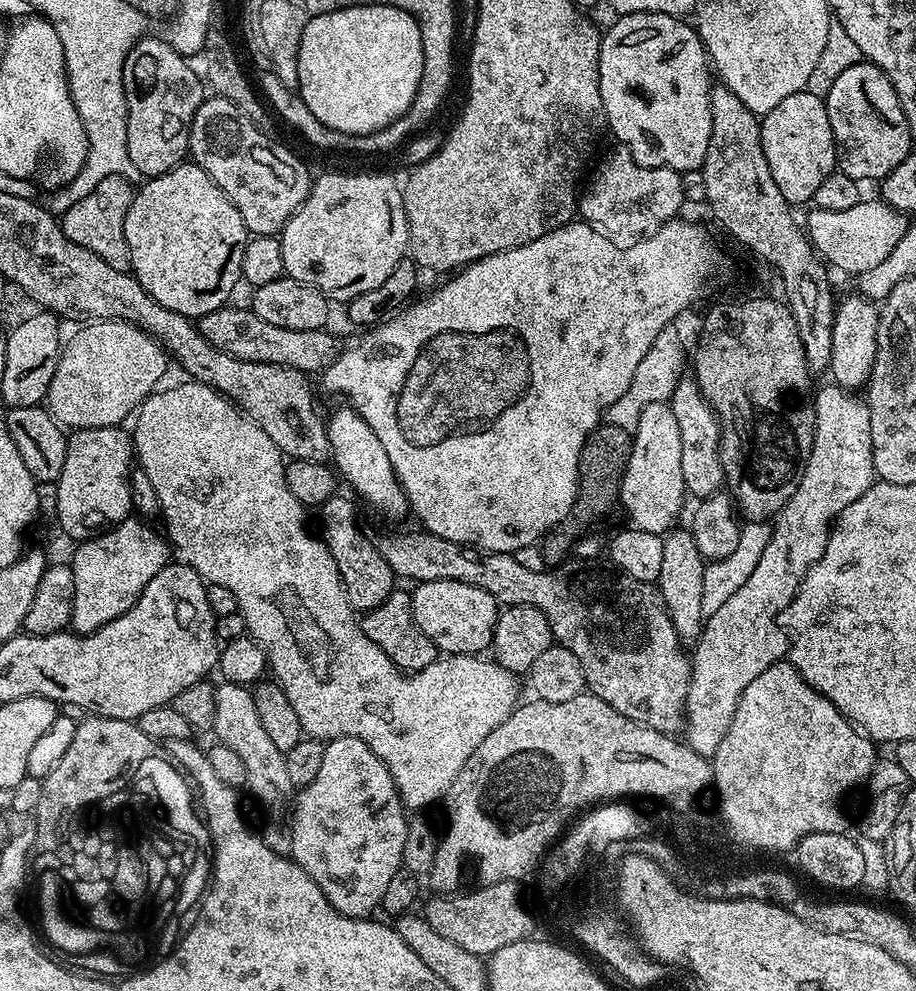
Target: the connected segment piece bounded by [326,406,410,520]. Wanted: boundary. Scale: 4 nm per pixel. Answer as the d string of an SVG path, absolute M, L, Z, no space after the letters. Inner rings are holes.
M350 406L336 408L326 420L328 440L332 444L331 463L335 471L357 492L355 495L361 501L365 500L374 511L388 520L400 520L409 515L408 499L394 474L394 466L390 466L390 458L378 442L374 430L366 426L366 422ZM344 475L344 476L343 476ZM360 496L361 497L360 497Z

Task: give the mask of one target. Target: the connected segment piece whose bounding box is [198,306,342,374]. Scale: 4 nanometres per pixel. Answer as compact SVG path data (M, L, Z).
M225 306L217 312L199 317L198 327L201 334L212 345L234 358L242 358L246 362L266 362L267 364L284 364L305 374L323 373L325 368L336 360L342 351L334 337L324 328L314 330L286 330L286 326L274 326L266 322L266 318L258 318L251 307L232 308Z

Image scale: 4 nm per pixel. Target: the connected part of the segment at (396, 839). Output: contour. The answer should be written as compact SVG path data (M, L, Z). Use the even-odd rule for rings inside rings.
M353 736L327 741L318 774L294 796L294 807L290 812L291 859L318 882L318 890L322 890L334 910L357 918L371 917L375 913L372 911L380 908L390 878L402 871L409 822L404 812L406 805L394 786L390 770L386 770L382 758L378 758L366 742Z

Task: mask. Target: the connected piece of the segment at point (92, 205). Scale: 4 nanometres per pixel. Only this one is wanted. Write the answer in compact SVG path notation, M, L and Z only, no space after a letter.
M121 176L100 178L98 186L94 186L86 198L74 202L74 206L59 217L60 228L70 242L78 242L78 246L94 250L94 254L98 254L102 262L110 262L114 270L127 272L130 268L130 250L126 246L126 210L130 210L133 195L133 181Z

